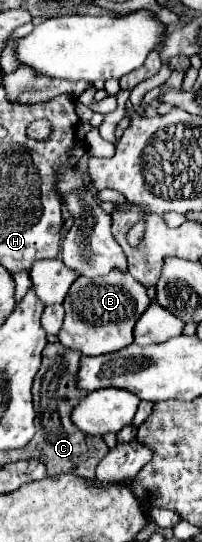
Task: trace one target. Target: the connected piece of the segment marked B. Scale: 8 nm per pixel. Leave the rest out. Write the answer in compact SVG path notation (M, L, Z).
M110 271L98 279L78 277L66 299L66 319L58 333L58 339L64 347L78 349L82 355L106 355L110 351L120 351L134 341L134 323L146 311L152 299L146 293L146 287L138 283L130 273Z

